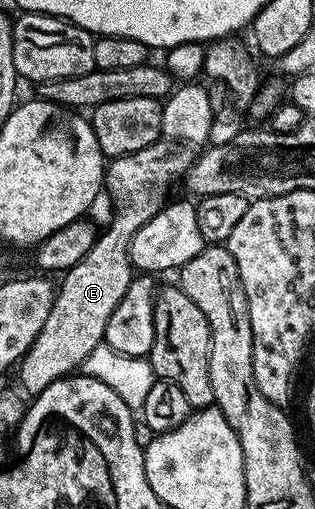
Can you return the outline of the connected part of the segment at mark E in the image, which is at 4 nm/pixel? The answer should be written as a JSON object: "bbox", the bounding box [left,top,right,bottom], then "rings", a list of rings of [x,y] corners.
{"bbox":[19,140,194,396],"rings":[[[158,140],[139,152],[131,152],[127,156],[112,159],[106,165],[103,190],[106,195],[109,193],[113,197],[113,200],[111,199],[112,217],[104,229],[98,233],[95,244],[91,244],[91,252],[87,252],[87,256],[83,256],[79,264],[64,271],[62,278],[65,279],[62,280],[61,286],[59,282],[59,289],[54,293],[51,312],[47,312],[47,320],[43,320],[43,328],[39,336],[35,336],[31,348],[19,363],[21,386],[29,393],[29,396],[42,394],[53,382],[59,381],[60,378],[68,378],[74,372],[80,371],[84,367],[87,356],[91,356],[91,352],[95,352],[95,348],[104,343],[107,320],[111,320],[111,312],[115,312],[119,300],[123,300],[123,292],[127,292],[127,288],[135,277],[135,271],[129,259],[131,240],[135,232],[139,232],[139,228],[143,228],[143,224],[147,224],[147,220],[151,220],[151,216],[155,216],[162,206],[166,205],[165,193],[176,182],[178,184],[184,179],[194,159],[194,151],[181,142]]]}

